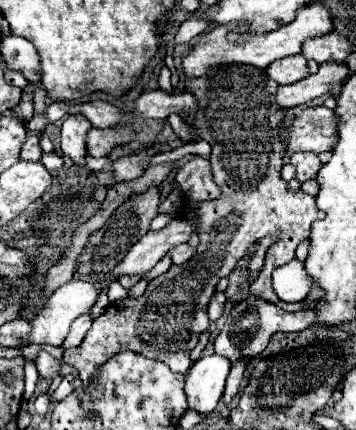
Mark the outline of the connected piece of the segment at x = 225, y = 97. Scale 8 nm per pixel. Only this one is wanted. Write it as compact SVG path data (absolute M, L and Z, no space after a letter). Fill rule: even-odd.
M214 66L208 70L204 78L188 78L186 80L186 92L194 94L198 100L198 110L194 114L194 126L200 130L202 140L214 142L212 144L212 170L214 170L214 180L222 190L222 196L212 202L202 202L200 206L194 206L190 202L184 204L184 210L180 218L194 220L200 230L200 246L196 256L182 264L182 266L172 266L166 274L154 278L146 292L140 298L126 298L120 302L114 302L108 306L108 310L94 320L92 328L86 332L82 344L74 352L66 352L66 364L74 366L84 382L84 390L90 390L90 384L96 378L96 370L106 362L108 358L116 356L118 352L132 350L136 354L142 354L146 358L160 360L170 366L172 372L186 374L188 366L192 366L190 352L198 342L198 336L210 326L208 318L208 302L216 292L216 284L220 278L228 276L230 270L236 266L236 262L256 244L256 240L264 236L274 236L278 234L278 240L270 246L264 270L260 272L258 280L250 284L250 294L254 298L264 298L264 302L272 302L286 312L296 312L302 308L312 306L312 302L318 300L318 296L308 296L306 302L302 304L286 304L282 302L274 290L272 290L272 270L294 260L296 246L310 236L310 224L320 218L320 210L316 206L314 196L304 194L302 190L290 192L288 184L282 180L280 170L282 170L282 158L284 158L284 138L280 138L280 122L284 122L284 110L276 106L276 90L278 82L272 82L264 70L256 70L256 66Z

